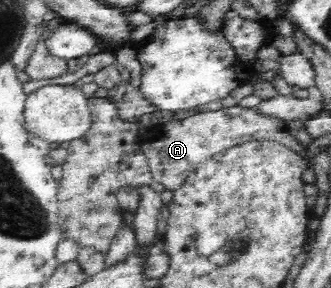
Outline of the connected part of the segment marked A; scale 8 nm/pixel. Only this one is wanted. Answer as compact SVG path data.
M239 104L223 107L217 111L203 111L201 113L180 120L173 119L163 123L162 135L155 140L142 143L141 148L146 153L148 165L152 172L153 182L162 184L166 190L178 189L187 179L188 171L194 165L206 161L230 146L242 145L247 141L277 141L290 149L304 149L296 136L289 132L288 123L280 117L270 117L260 109L244 108Z

